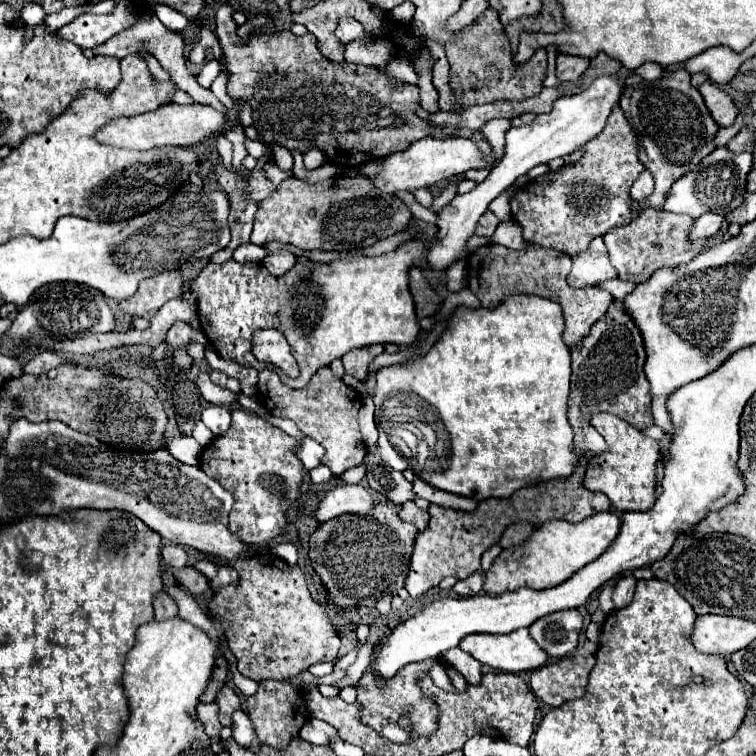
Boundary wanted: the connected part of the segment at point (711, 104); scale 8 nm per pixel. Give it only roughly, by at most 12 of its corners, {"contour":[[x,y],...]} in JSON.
{"contour":[[712,82],[698,86],[718,126],[734,124],[738,108]]}

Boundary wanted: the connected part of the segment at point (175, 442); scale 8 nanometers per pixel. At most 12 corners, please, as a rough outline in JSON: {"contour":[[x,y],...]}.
{"contour":[[166,438],[166,448],[184,464],[198,464],[202,446],[190,438]]}

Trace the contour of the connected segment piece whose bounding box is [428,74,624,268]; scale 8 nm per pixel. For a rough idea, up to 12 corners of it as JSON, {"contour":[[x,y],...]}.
{"contour":[[618,76],[560,96],[506,132],[488,178],[438,214],[434,268],[462,260],[488,204],[538,164],[592,140],[624,92]]}

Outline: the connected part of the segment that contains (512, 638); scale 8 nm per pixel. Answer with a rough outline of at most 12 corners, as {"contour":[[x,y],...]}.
{"contour":[[528,628],[470,634],[460,648],[500,672],[542,668]]}

